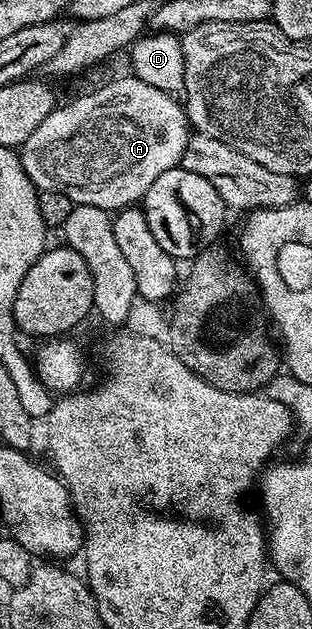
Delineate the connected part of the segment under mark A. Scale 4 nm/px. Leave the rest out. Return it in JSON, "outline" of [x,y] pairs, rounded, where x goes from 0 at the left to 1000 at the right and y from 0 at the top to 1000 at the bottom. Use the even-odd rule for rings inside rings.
{"outline":[[[420,116],[401,119],[401,126],[372,126],[285,151],[224,159],[208,170],[205,165],[183,169],[147,192],[135,192],[135,199],[122,199],[122,205],[83,218],[58,245],[71,269],[83,269],[119,305],[212,307],[234,324],[272,323],[369,339],[446,324],[481,294],[494,294],[494,288],[506,288],[532,269],[577,264],[577,251],[609,213],[603,180],[580,159],[519,141],[494,141],[494,135],[468,135],[468,129]]]}

